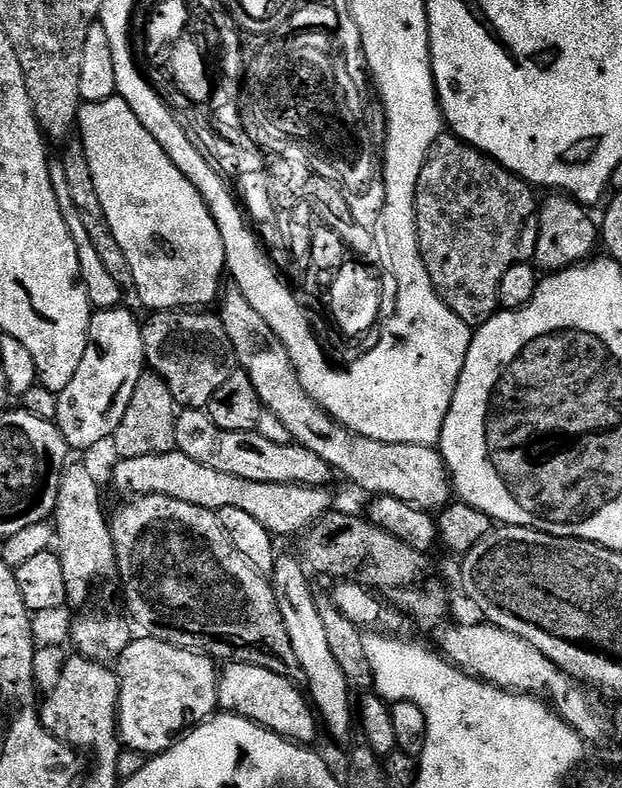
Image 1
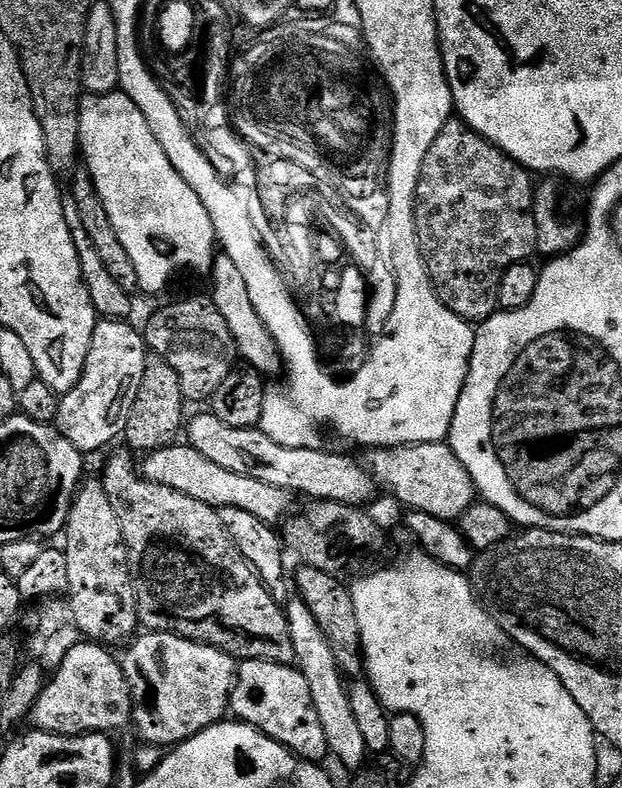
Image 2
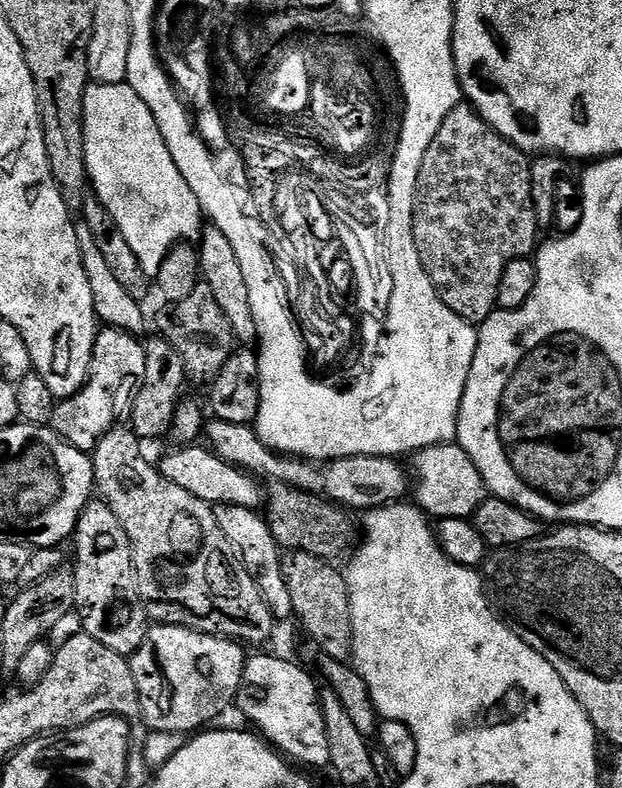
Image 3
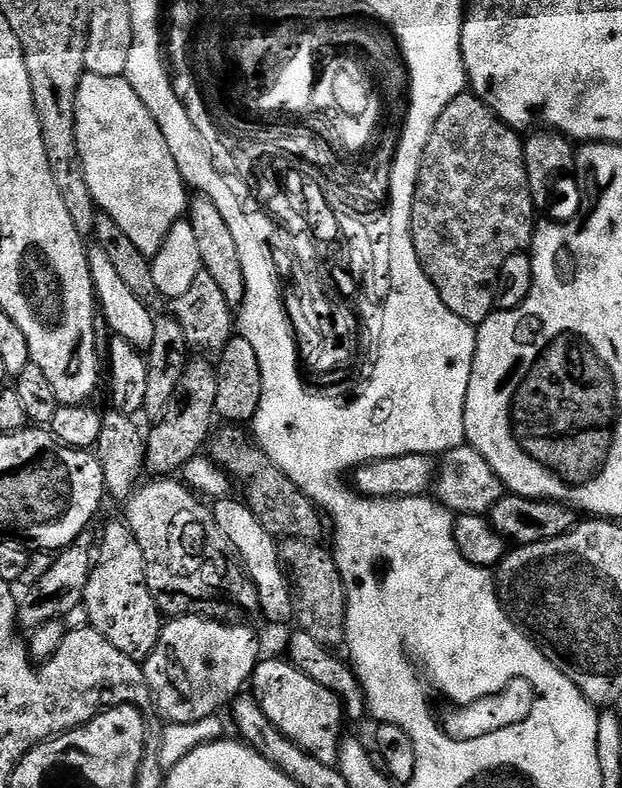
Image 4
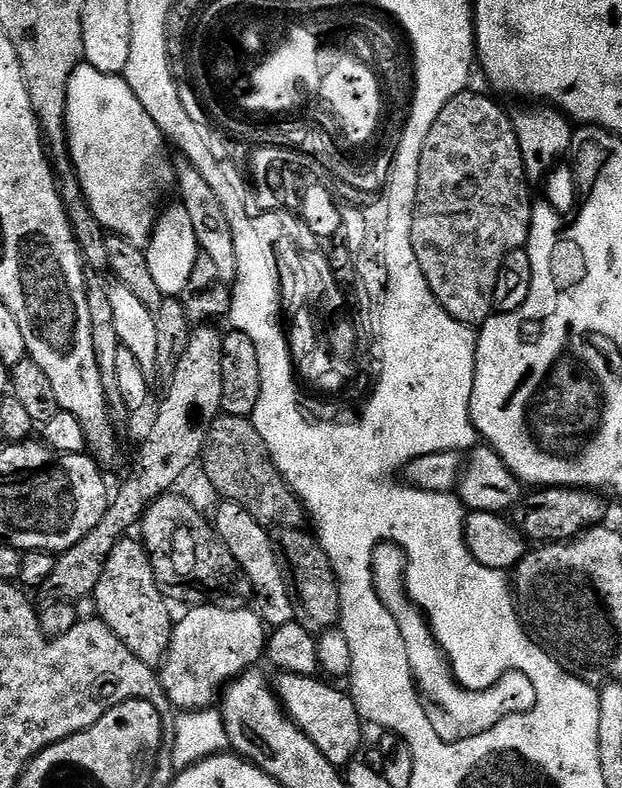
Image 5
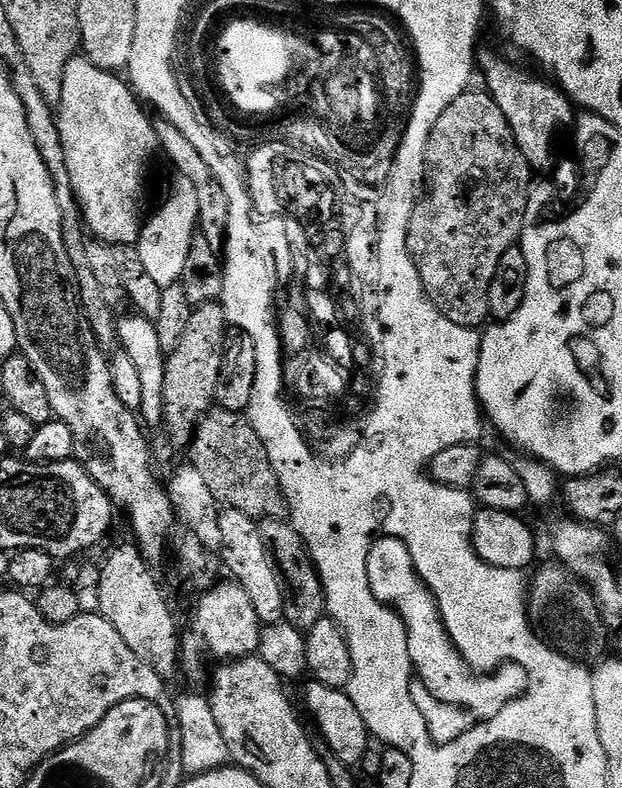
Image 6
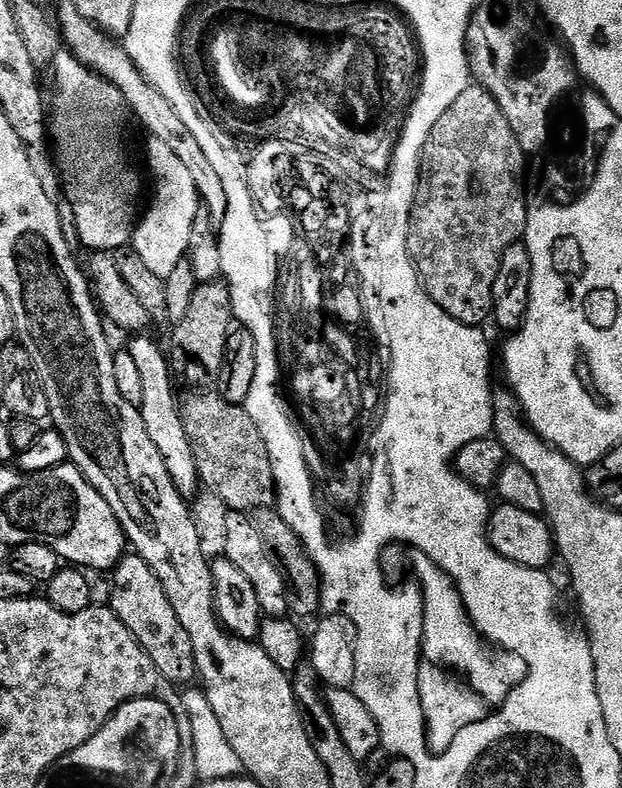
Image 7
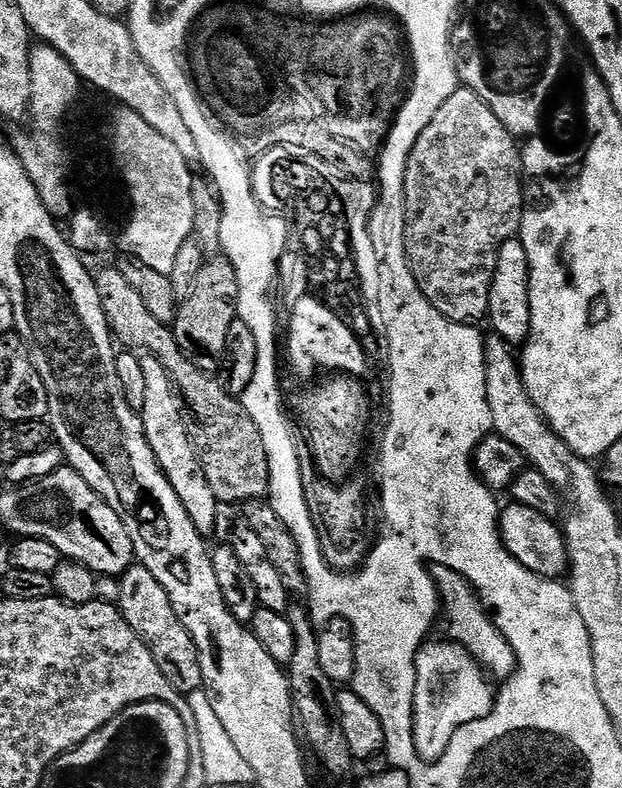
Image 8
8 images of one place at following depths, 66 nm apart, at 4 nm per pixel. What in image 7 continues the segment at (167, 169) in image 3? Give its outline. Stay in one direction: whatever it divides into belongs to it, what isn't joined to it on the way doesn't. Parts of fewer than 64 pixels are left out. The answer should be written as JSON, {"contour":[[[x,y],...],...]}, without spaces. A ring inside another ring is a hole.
{"contour":[[[61,50],[51,67],[56,71],[57,88],[56,101],[50,104],[50,140],[58,157],[62,196],[68,199],[65,200],[67,207],[74,210],[81,245],[92,252],[115,253],[131,245],[132,233],[138,223],[136,199],[140,196],[140,180],[128,165],[128,156],[124,153],[124,127],[130,121],[124,95],[109,80],[90,71],[73,52]]]}

